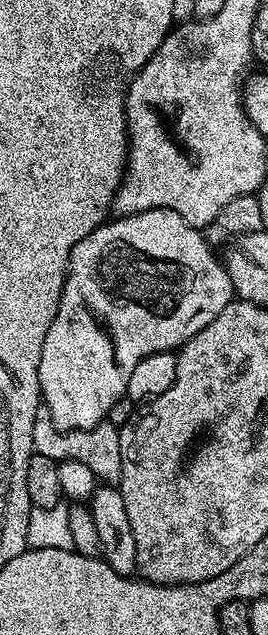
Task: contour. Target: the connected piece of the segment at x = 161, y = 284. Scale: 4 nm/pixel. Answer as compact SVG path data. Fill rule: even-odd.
M157 208L156 210L150 210L149 212L141 212L140 214L125 214L116 217L114 220L108 220L99 226L93 232L89 232L89 236L85 236L85 240L81 240L73 248L73 252L67 258L67 279L63 285L63 291L61 292L61 300L59 301L59 307L57 308L57 316L53 316L53 324L49 324L49 332L45 332L45 344L41 348L41 360L39 361L39 392L41 395L42 405L46 406L47 411L51 414L53 424L59 430L91 430L94 426L98 426L100 422L104 421L109 412L109 408L113 408L113 404L117 404L117 400L121 400L127 393L127 385L129 384L129 376L133 373L133 368L137 368L137 364L141 364L141 360L145 360L145 356L153 356L157 352L165 352L166 350L174 351L176 348L182 347L183 343L190 340L197 332L201 332L206 326L208 326L216 316L221 312L221 308L225 308L233 300L233 291L231 288L231 281L227 275L227 268L223 265L220 255L214 254L211 251L209 243L203 239L204 231L197 226L190 226L185 220L181 220L181 216L177 212L172 210L166 210L165 208Z

